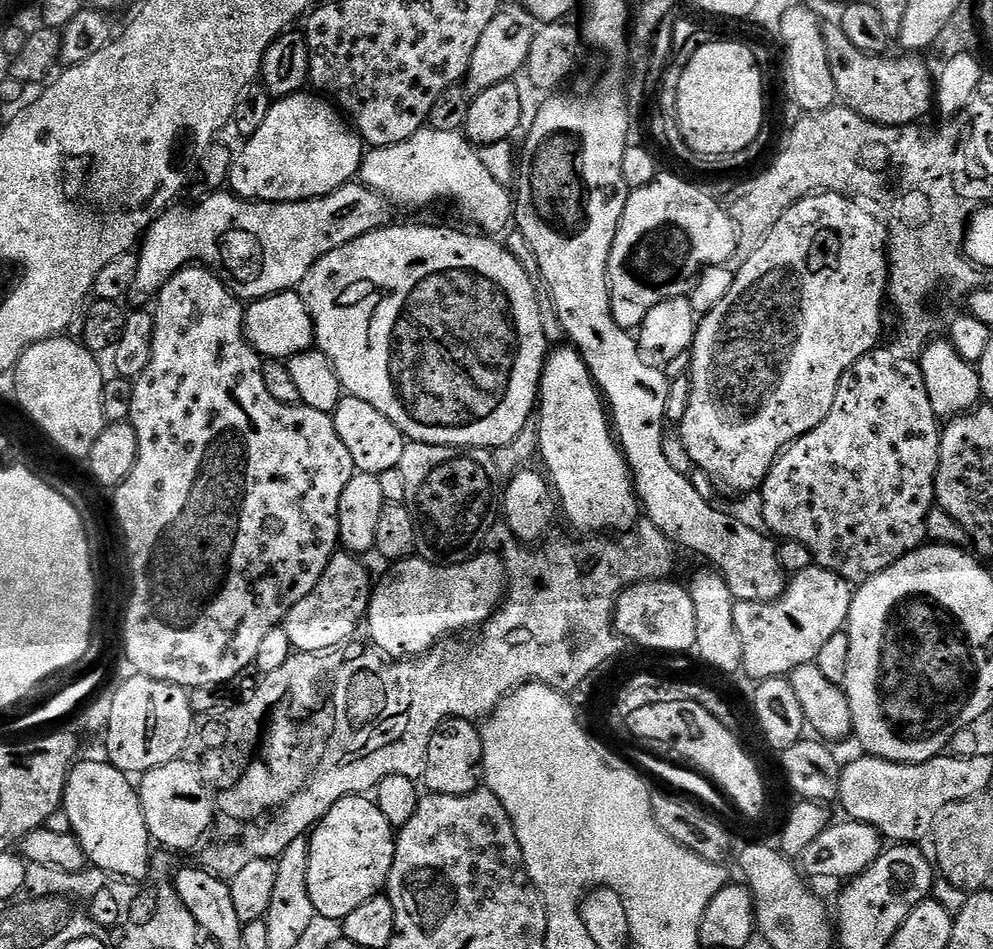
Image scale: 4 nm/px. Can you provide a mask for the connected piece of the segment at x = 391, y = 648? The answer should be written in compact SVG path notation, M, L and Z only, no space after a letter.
M477 554L464 564L437 566L425 564L419 558L398 560L380 580L380 585L373 587L368 601L366 624L372 627L372 640L385 652L385 657L392 660L415 658L428 652L443 641L451 632L464 632L467 628L479 629L488 623L493 612L499 609L506 592L506 576L499 559Z

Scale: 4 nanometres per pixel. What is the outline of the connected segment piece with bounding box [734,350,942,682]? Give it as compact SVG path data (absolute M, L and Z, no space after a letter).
M873 350L868 352L861 360L855 360L850 366L850 370L846 370L846 374L842 374L842 378L838 382L838 394L834 398L834 406L830 406L830 414L826 414L824 421L814 430L810 430L805 436L800 436L797 440L792 441L781 452L780 457L772 463L772 468L768 471L768 477L764 479L762 493L764 492L765 526L763 525L763 527L773 537L780 536L779 538L784 540L802 542L802 546L806 546L806 550L812 555L813 561L817 565L821 564L824 568L813 566L795 573L787 581L784 593L778 599L773 600L770 606L755 602L736 604L734 622L738 630L738 638L744 647L742 668L745 673L748 671L753 676L753 681L769 680L775 676L784 678L798 666L813 663L819 648L826 646L826 641L834 638L834 634L841 632L848 623L854 588L853 585L848 585L844 580L863 582L870 579L871 576L877 576L879 572L886 570L894 562L901 560L907 552L914 552L925 543L926 518L936 504L936 471L940 461L940 429L942 424L934 414L934 406L930 406L930 394L926 394L926 382L922 382L922 370L919 363L915 360L898 358L895 351L892 350L888 350L888 352L880 351Z

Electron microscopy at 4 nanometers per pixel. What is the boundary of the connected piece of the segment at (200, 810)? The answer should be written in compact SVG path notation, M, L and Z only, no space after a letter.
M171 760L151 768L138 780L142 814L151 839L176 852L199 849L209 830L208 796L204 796L204 788L200 788L200 768L196 764L187 764L186 760Z

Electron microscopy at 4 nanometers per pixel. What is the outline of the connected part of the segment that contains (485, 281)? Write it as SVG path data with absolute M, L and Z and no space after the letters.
M393 223L376 228L370 234L360 236L354 242L326 254L306 274L299 286L304 305L312 315L316 327L315 343L319 351L330 358L340 379L341 389L347 395L370 402L374 410L386 414L394 426L403 432L409 441L422 444L444 444L447 448L507 449L509 444L520 439L528 419L533 419L538 408L540 379L544 373L544 362L549 355L548 336L544 333L544 320L540 317L540 304L536 301L536 288L528 272L495 239L484 234L471 236L456 228L419 228L416 224Z

